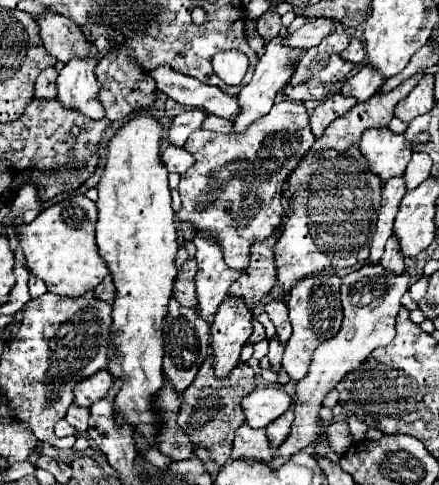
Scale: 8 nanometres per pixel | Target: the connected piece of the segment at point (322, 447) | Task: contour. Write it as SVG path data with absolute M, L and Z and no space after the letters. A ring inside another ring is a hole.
M321 440L321 442L317 442L315 446L313 446L313 456L325 456L325 458L329 458L331 462L339 462L339 458L341 458L341 454L335 454L331 448L329 448L329 442L327 440Z

